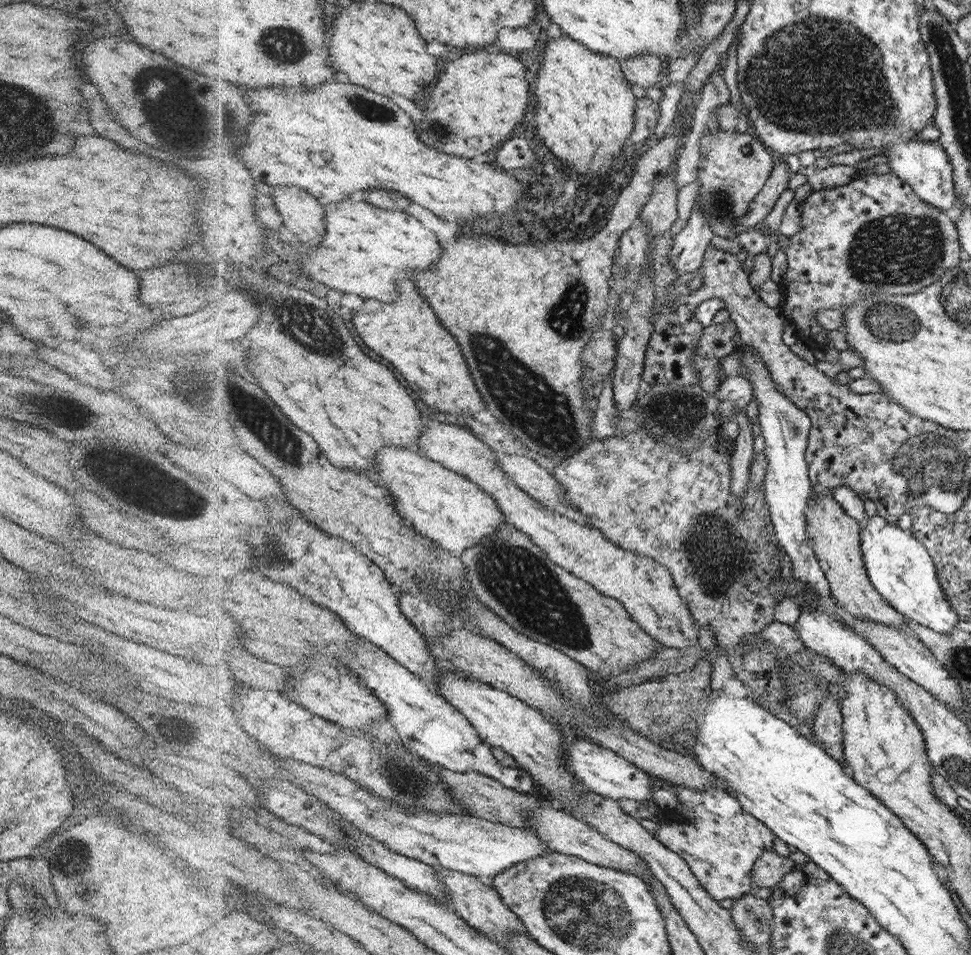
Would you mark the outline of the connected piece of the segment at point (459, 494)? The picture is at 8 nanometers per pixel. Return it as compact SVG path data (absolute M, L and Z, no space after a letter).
M386 446L377 457L377 472L372 476L392 494L398 512L406 517L424 536L435 540L437 547L445 548L456 554L480 544L507 522L505 514L498 508L494 497L474 484L459 472L446 468L441 462L426 456L415 449L400 446Z

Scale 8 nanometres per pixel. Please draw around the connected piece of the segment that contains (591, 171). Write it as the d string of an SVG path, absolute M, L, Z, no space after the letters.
M568 35L546 43L542 57L540 63L533 64L535 76L531 83L536 99L534 118L538 134L554 156L568 164L575 172L588 174L596 180L608 178L616 160L624 154L626 142L636 126L636 96L622 72L620 60L594 52Z

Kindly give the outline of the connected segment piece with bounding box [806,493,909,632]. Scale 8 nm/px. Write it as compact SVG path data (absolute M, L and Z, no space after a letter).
M818 494L818 499L808 499L808 511L806 512L806 520L808 524L808 533L810 533L810 544L813 545L817 559L821 563L821 568L825 571L825 576L828 578L829 587L832 589L834 598L843 613L851 614L852 616L861 616L867 620L873 620L878 624L886 626L898 626L902 630L908 631L906 628L907 618L898 612L889 604L881 593L873 587L872 581L869 579L868 569L865 567L864 553L861 551L861 529L862 526L855 518L846 514L844 506L836 501L834 497L823 497Z

